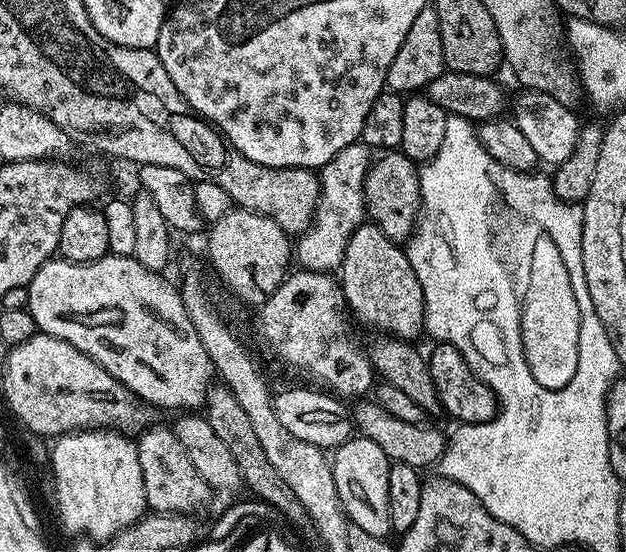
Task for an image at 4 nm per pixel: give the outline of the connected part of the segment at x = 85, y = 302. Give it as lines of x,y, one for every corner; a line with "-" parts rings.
107,255
101,257
98,261
89,261
88,263
76,263
75,261
67,261
65,259
51,259
42,264
36,271
34,278
30,280
30,284
26,289
26,308
29,309
32,319
36,319
38,324
38,332
47,333
56,339
64,339
68,343
72,343
72,347
76,347
82,353
87,353
96,363
100,363
104,367
104,371
108,371
108,375
112,375
124,387
128,387
128,391
132,391
139,401
147,406
155,407
159,405
162,409
182,409
178,411
198,411
206,404
206,397
212,388
212,380
215,376
214,366
208,359
208,351
204,351
204,343
200,343
200,335
196,335
196,327
192,327
192,319
188,319
188,311
182,302
182,294
179,286
173,285
170,281
165,281
162,273
154,273
148,267
144,267
134,256
132,257
116,257

